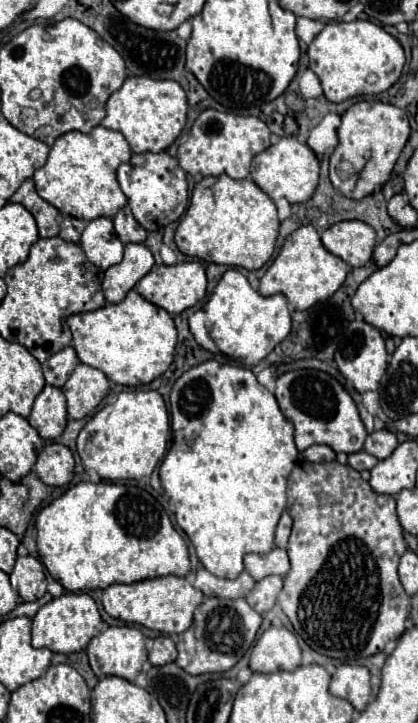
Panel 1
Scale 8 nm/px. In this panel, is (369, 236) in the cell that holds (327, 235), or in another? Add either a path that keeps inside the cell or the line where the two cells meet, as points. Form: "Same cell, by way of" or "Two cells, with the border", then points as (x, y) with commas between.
Same cell, by way of (343, 248)

